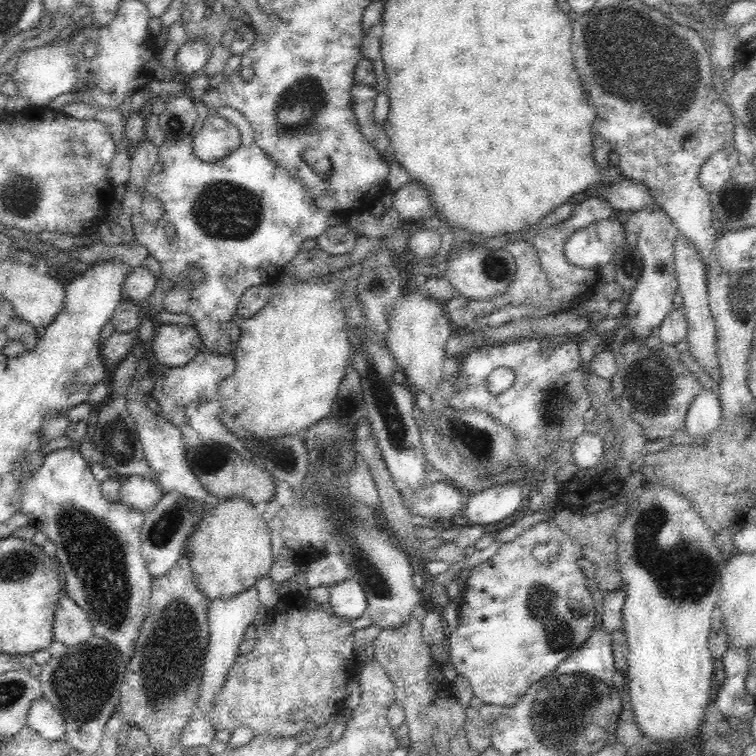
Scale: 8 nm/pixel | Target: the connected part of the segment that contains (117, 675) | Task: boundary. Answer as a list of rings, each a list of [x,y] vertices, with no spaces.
[[[94,636],[90,642],[67,647],[60,657],[51,656],[50,662],[42,666],[37,676],[43,690],[42,698],[46,698],[61,712],[65,726],[64,740],[71,749],[92,754],[100,748],[105,724],[112,718],[112,714],[119,706],[120,686],[122,686],[126,664],[128,664],[127,658],[116,650],[114,644],[105,638]]]

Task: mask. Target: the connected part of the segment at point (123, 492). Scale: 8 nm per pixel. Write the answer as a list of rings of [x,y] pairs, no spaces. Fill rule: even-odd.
[[[140,476],[126,478],[119,487],[119,501],[138,512],[146,513],[148,508],[154,508],[162,496],[162,490],[155,481]]]

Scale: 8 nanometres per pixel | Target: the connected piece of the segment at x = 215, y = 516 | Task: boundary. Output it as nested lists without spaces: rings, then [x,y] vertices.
[[[228,498],[204,511],[187,539],[190,566],[198,590],[210,601],[230,600],[268,576],[275,558],[263,513],[267,502],[250,504],[243,498]]]

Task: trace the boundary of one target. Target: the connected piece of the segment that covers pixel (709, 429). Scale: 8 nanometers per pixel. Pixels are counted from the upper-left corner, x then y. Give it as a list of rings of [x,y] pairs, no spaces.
[[[706,385],[694,397],[688,408],[684,431],[692,441],[706,442],[706,438],[718,429],[722,418],[719,394]]]

